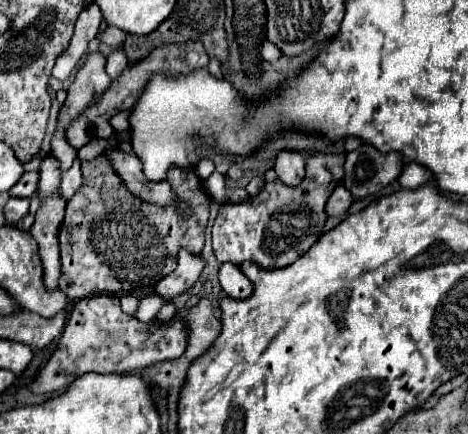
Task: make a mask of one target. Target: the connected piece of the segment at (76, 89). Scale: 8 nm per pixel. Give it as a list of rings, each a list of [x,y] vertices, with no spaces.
[[[91,53],[79,67],[75,81],[67,89],[67,103],[59,113],[59,123],[63,127],[67,127],[71,117],[83,113],[83,109],[111,85],[109,75],[105,73],[105,63],[107,57],[103,53]]]

